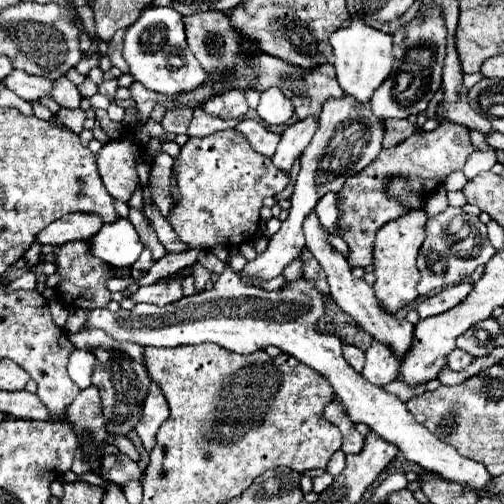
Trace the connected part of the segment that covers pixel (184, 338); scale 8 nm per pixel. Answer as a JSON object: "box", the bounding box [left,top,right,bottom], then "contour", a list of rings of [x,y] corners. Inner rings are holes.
{"box":[83,266,495,492],"contour":[[[227,266],[223,274],[219,274],[213,290],[185,296],[179,302],[167,304],[163,308],[153,304],[135,304],[133,310],[119,308],[117,312],[95,308],[89,312],[83,328],[103,328],[111,338],[139,346],[183,346],[213,342],[237,354],[251,354],[265,346],[277,346],[285,354],[323,374],[331,382],[335,396],[345,406],[349,418],[355,424],[367,424],[383,440],[397,446],[409,462],[415,462],[445,480],[465,484],[475,492],[487,490],[495,478],[481,462],[461,456],[453,446],[435,438],[413,418],[413,414],[397,396],[387,394],[377,386],[369,386],[369,382],[365,382],[365,378],[345,362],[341,354],[341,340],[331,334],[323,334],[317,328],[317,322],[323,314],[325,298],[305,278],[289,282],[289,286],[283,290],[267,292],[255,286],[241,286],[233,268]]]}

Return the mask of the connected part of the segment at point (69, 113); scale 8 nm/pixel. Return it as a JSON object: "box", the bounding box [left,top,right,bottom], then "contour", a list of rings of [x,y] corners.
{"box":[57,108,85,134],"contour":[[[61,108],[61,110],[57,112],[57,116],[59,116],[59,120],[61,120],[69,130],[73,130],[75,134],[79,134],[79,132],[83,130],[85,112],[83,112],[81,108],[77,108],[77,110],[65,110],[65,108]]]}

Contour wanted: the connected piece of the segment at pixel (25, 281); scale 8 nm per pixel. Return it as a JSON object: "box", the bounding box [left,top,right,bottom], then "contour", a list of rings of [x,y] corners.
{"box":[5,274,37,292],"contour":[[[25,274],[17,280],[13,280],[5,286],[6,292],[14,292],[20,289],[35,290],[37,287],[37,276],[35,274]]]}

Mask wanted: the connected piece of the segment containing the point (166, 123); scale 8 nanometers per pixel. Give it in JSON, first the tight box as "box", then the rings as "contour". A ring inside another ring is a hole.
{"box":[163,108,193,134],"contour":[[[191,108],[167,110],[167,114],[165,114],[165,118],[163,118],[163,128],[165,128],[165,132],[185,134],[191,118],[193,118],[193,110],[191,110]]]}

